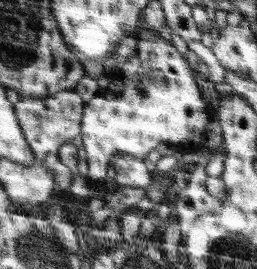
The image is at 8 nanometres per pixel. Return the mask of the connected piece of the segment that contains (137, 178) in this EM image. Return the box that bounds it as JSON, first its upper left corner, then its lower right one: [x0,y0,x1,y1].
[110,152,154,188]

